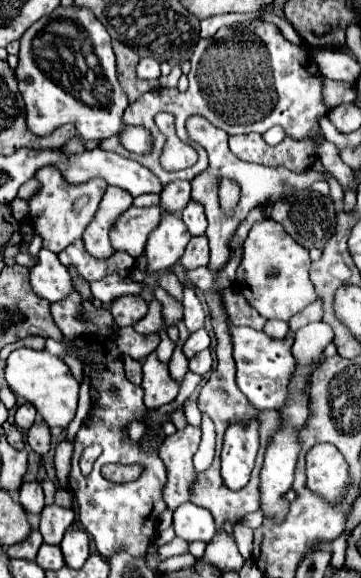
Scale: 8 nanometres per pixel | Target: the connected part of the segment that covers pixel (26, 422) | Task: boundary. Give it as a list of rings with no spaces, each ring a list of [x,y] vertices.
[[[32,403],[20,405],[18,411],[16,411],[16,425],[20,429],[30,429],[34,421],[36,421],[36,409],[32,407]]]

